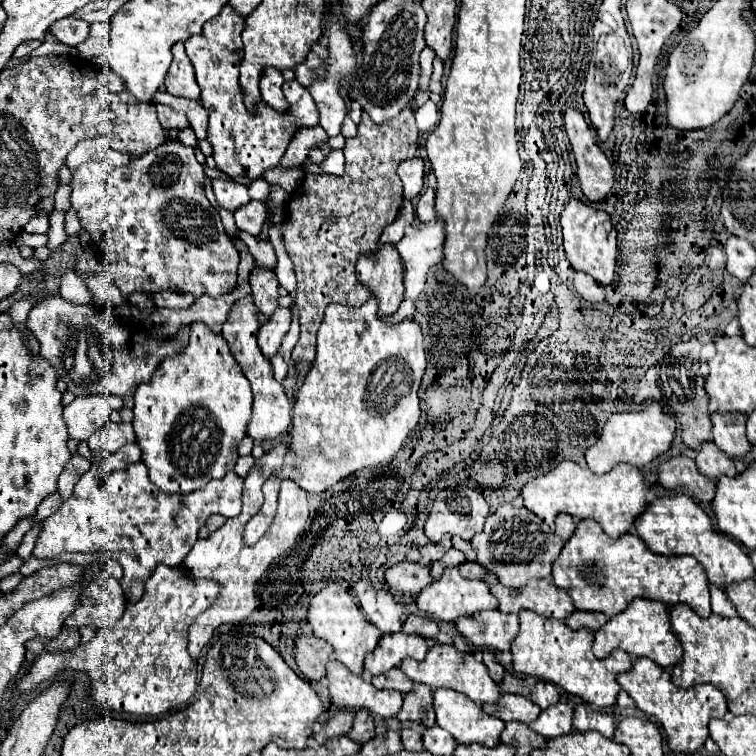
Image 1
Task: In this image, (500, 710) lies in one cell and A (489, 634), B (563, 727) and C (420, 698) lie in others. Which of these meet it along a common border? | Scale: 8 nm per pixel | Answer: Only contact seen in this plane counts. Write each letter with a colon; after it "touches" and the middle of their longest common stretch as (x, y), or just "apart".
A: apart
B: touches (536, 718)
C: apart

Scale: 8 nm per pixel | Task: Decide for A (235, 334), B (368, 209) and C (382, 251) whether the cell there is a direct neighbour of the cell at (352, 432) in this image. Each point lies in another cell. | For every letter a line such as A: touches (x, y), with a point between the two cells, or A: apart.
A: touches (291, 416)
B: touches (323, 315)
C: touches (378, 306)

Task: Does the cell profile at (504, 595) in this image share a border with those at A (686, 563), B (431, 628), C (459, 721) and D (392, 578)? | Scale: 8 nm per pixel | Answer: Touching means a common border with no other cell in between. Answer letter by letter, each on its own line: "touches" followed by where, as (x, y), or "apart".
A: touches (564, 591)
B: apart
C: apart
D: apart

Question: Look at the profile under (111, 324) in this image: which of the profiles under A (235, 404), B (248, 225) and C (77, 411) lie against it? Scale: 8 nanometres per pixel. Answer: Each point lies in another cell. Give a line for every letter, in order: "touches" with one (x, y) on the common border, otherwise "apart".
A: touches (163, 359)
B: apart
C: touches (90, 394)

